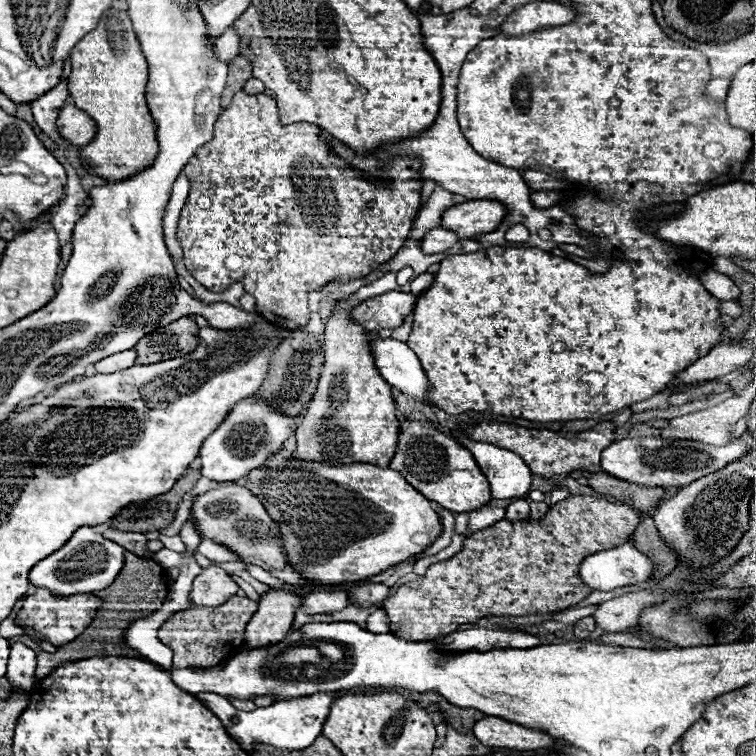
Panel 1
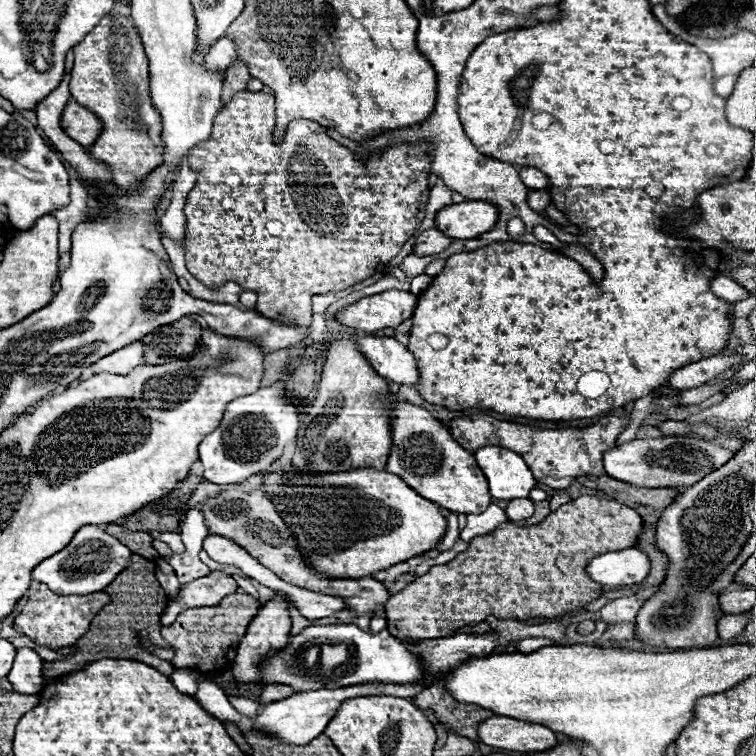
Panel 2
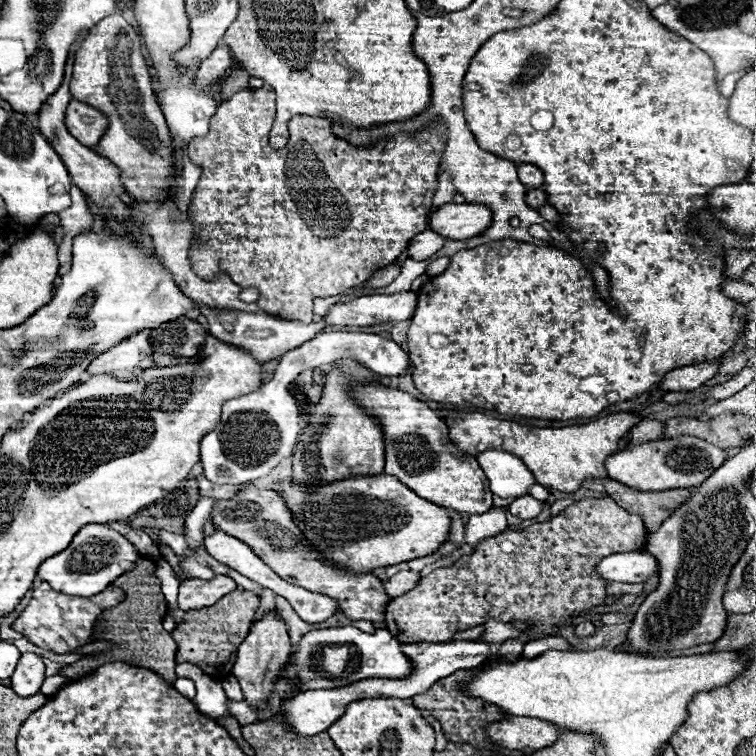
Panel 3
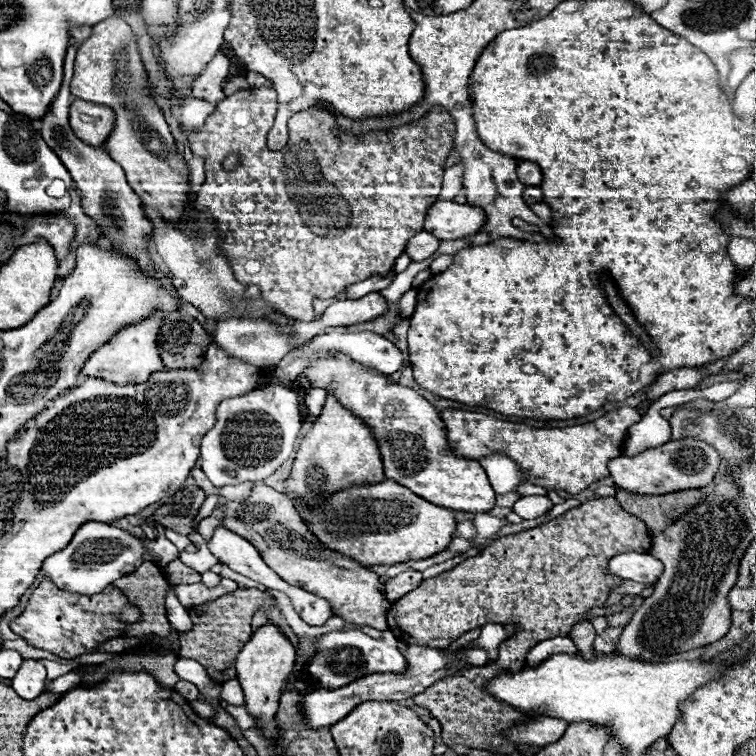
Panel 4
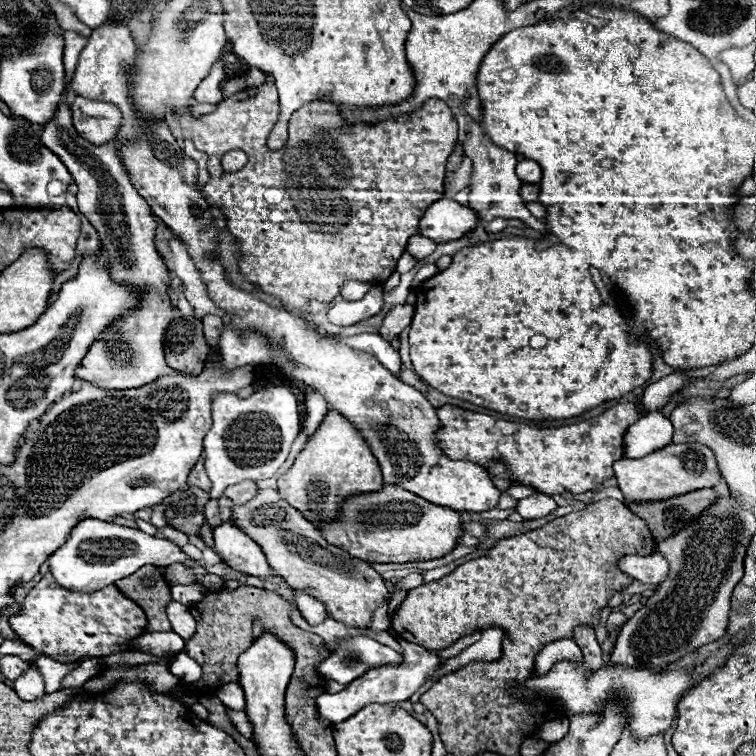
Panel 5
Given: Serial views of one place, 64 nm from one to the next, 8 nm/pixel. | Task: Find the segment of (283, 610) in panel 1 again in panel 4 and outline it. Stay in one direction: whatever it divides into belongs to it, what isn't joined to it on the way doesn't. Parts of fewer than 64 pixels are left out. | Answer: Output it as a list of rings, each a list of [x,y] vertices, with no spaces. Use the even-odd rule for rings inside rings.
[[[264,624],[260,626],[252,638],[244,644],[236,658],[236,676],[242,684],[246,708],[248,712],[258,720],[258,726],[264,730],[266,736],[274,738],[274,714],[278,712],[278,700],[282,694],[282,686],[286,682],[286,676],[292,670],[296,656],[294,644],[284,636],[284,632],[276,624]]]

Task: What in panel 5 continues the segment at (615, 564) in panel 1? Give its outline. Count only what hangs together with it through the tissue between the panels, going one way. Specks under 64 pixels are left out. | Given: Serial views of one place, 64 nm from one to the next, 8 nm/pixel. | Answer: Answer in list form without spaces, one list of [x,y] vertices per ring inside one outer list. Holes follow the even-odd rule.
[[[628,554],[618,560],[618,568],[630,578],[644,584],[660,584],[668,576],[668,562],[660,554],[650,556]]]

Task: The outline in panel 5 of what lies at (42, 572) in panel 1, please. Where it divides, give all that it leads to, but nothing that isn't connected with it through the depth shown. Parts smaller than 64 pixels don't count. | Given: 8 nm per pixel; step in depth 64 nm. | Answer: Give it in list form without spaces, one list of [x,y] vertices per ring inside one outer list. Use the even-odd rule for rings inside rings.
[[[86,518],[86,520],[78,522],[74,526],[74,530],[70,532],[68,542],[48,558],[48,566],[50,566],[50,572],[54,574],[56,582],[62,588],[68,588],[74,592],[98,592],[98,590],[114,584],[116,580],[134,574],[144,564],[168,566],[174,562],[186,564],[188,568],[192,568],[192,572],[198,578],[202,578],[206,574],[206,570],[194,568],[188,562],[188,556],[174,542],[170,542],[166,538],[154,538],[140,530],[118,526],[114,522],[104,522],[104,520],[96,520],[96,518]]]

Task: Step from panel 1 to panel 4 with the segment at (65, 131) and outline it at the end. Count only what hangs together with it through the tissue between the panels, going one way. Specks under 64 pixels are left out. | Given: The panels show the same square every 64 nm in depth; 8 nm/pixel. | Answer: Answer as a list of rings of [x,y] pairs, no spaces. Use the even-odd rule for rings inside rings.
[[[74,100],[70,106],[70,128],[74,134],[90,144],[90,146],[102,146],[102,142],[108,138],[110,130],[114,126],[114,112],[108,106],[90,104],[84,100]]]

